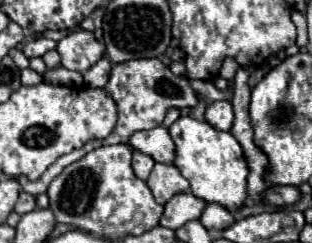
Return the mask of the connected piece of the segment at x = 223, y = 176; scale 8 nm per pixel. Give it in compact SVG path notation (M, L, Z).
M181 116L169 128L175 142L175 166L189 180L191 192L205 202L217 202L225 208L241 206L247 198L247 162L243 150L231 132L215 130L205 120Z

